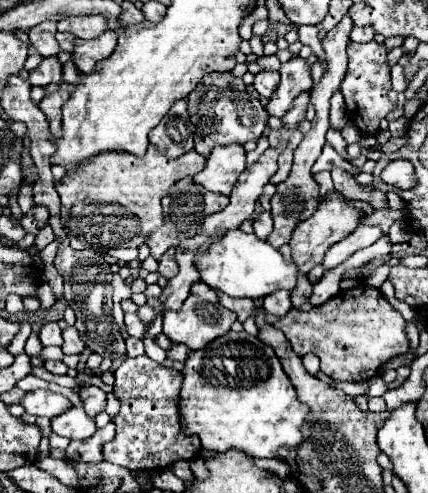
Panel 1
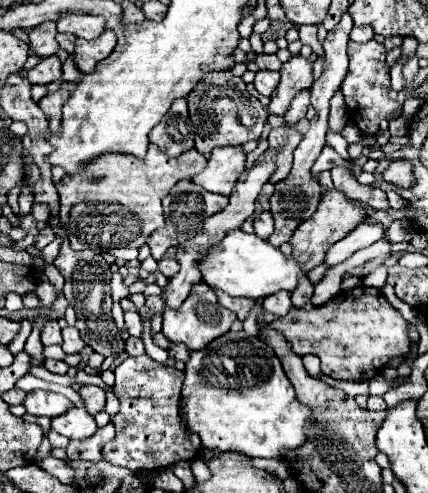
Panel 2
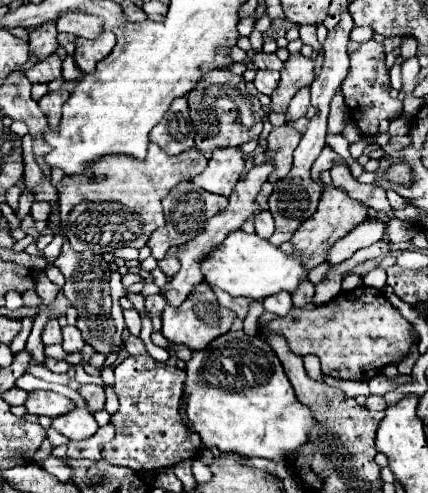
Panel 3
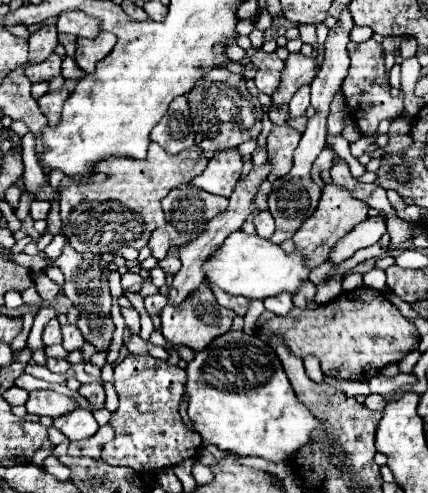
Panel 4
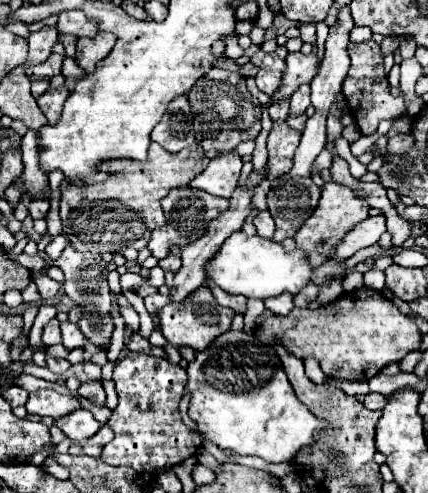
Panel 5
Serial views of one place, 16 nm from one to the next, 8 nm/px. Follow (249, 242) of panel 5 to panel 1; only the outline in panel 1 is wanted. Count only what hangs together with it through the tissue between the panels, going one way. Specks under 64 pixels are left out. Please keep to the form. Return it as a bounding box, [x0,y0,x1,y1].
[196,230,300,300]

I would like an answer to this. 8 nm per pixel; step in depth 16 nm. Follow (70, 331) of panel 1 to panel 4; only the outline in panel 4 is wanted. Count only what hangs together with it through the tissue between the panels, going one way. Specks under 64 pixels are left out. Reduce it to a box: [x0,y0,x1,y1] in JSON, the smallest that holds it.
[62,324,84,352]

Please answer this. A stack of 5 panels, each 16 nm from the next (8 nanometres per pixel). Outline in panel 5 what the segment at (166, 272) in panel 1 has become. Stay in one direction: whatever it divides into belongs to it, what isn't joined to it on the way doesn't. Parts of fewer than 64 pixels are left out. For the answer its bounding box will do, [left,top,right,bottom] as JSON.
[158,246,180,272]

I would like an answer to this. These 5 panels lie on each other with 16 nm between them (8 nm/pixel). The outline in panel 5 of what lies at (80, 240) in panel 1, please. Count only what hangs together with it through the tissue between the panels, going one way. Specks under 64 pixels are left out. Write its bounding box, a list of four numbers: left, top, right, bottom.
[60,142,208,254]

